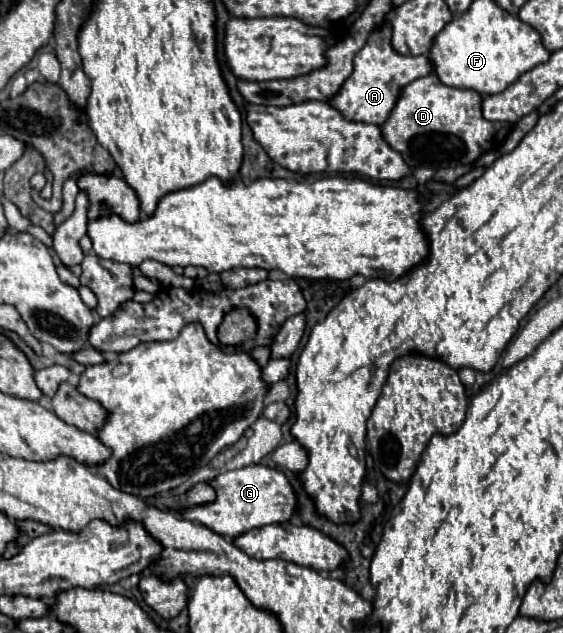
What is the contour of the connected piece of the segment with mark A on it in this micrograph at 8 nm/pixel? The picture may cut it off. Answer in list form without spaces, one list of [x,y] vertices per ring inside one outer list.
[[[385,22],[383,26],[375,28],[367,40],[367,44],[357,52],[353,60],[353,74],[347,78],[343,88],[337,96],[329,100],[331,106],[339,108],[339,112],[347,120],[367,122],[367,124],[385,124],[389,114],[393,112],[401,90],[417,78],[429,76],[433,66],[425,62],[425,56],[403,56],[393,50],[391,46],[391,24]]]

